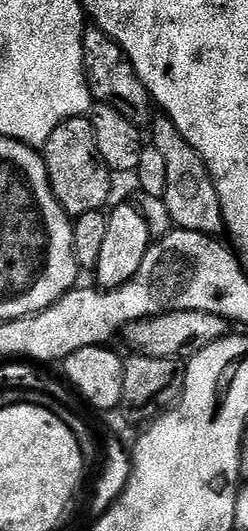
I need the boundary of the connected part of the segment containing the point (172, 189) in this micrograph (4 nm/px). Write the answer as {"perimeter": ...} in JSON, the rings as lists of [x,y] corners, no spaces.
{"perimeter":[[[167,117],[153,118],[150,124],[151,131],[151,146],[156,147],[158,153],[162,153],[166,160],[166,193],[163,201],[169,220],[182,231],[219,236],[225,230],[224,210],[220,208],[218,189],[214,189],[214,181],[202,157],[190,145],[190,141],[186,141],[186,137],[178,133],[174,123]]]}

